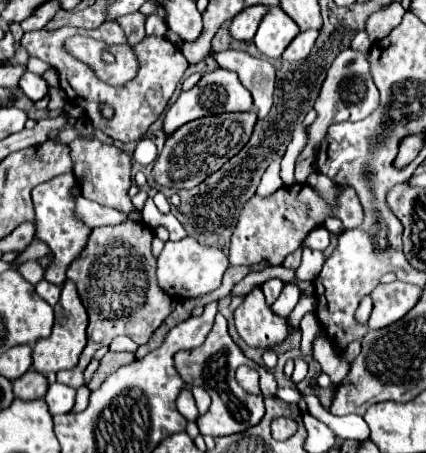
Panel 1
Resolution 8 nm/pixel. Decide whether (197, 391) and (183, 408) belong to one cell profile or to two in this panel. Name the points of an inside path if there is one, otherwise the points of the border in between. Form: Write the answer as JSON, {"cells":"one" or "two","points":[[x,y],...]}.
{"cells":"two","points":[[189,388],[195,399],[199,416]]}

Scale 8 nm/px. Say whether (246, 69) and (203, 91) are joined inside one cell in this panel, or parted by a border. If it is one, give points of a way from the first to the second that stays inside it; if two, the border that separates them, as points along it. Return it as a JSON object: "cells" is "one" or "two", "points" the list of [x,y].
{"cells":"two","points":[[219,67],[238,74],[242,84],[252,94],[254,110]]}

